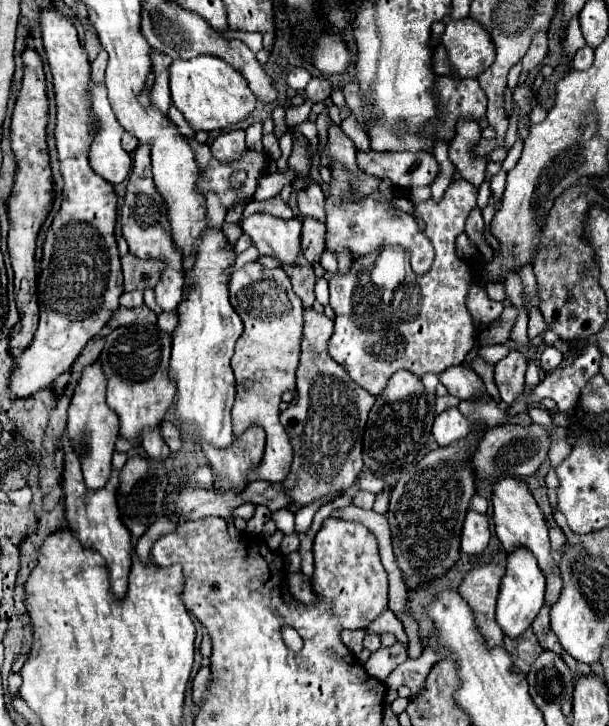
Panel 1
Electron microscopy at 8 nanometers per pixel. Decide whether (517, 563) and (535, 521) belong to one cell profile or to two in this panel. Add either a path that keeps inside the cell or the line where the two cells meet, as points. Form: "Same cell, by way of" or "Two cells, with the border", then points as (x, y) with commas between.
Two cells, with the border (508, 553), (514, 553), (516, 549), (526, 549), (534, 557), (534, 561), (538, 564), (538, 569), (541, 569), (546, 578), (544, 602)

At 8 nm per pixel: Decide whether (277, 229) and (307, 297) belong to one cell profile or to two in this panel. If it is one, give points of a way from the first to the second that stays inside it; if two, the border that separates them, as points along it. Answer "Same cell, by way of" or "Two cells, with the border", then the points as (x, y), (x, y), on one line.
Two cells, with the border (282, 265), (295, 264), (295, 262), (297, 262), (297, 260), (299, 259), (299, 256), (302, 255)

